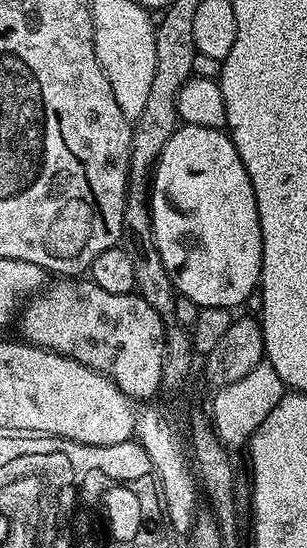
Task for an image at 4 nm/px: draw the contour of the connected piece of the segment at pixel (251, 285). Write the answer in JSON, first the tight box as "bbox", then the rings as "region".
{"bbox":[148,124,262,309],"region":[[[185,124],[179,126],[172,133],[168,145],[158,158],[158,164],[154,166],[152,186],[148,196],[150,200],[150,224],[154,230],[154,244],[160,253],[160,261],[164,261],[164,269],[172,281],[177,294],[188,297],[199,309],[204,307],[225,307],[227,309],[241,308],[250,296],[255,294],[262,278],[262,230],[260,229],[260,217],[256,205],[256,193],[252,189],[252,181],[244,169],[244,161],[240,161],[240,153],[236,153],[236,145],[230,140],[225,130],[216,128],[202,128],[200,125]]]}

